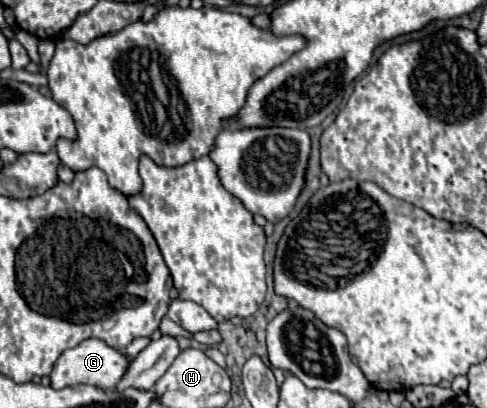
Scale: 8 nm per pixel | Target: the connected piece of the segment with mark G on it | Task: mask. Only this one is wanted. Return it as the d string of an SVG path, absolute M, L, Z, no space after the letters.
M86 339L78 347L72 347L70 351L64 351L58 357L58 363L54 363L54 371L50 373L50 381L54 389L64 389L80 383L96 385L100 389L114 389L128 371L128 367L130 367L130 357L126 353L116 351L102 339Z

